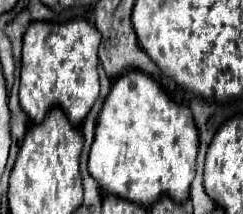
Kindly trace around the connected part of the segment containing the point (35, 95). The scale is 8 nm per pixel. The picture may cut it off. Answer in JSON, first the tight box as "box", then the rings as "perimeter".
{"box":[21,18,101,126],"perimeter":[[[75,18],[65,24],[33,22],[23,36],[23,66],[21,66],[21,108],[33,122],[41,122],[49,110],[61,108],[73,126],[81,126],[99,96],[97,50],[101,34],[87,20]]]}

